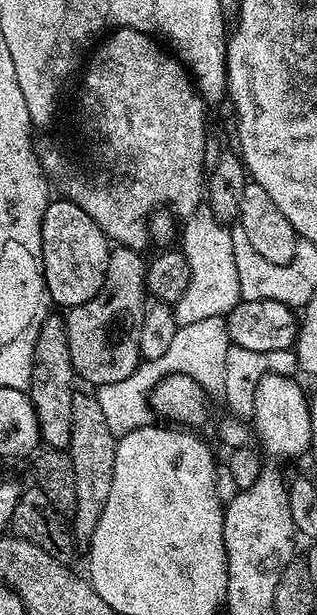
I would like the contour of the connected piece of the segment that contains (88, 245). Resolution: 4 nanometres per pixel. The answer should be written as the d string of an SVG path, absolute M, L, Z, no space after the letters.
M66 197L53 198L45 210L41 223L41 241L42 241L42 261L44 262L45 285L48 290L48 298L53 304L56 303L62 307L60 309L69 309L74 306L80 306L83 302L90 301L99 290L102 289L104 278L107 273L108 253L110 250L110 240L107 235L102 233L102 229L76 203L72 203Z

